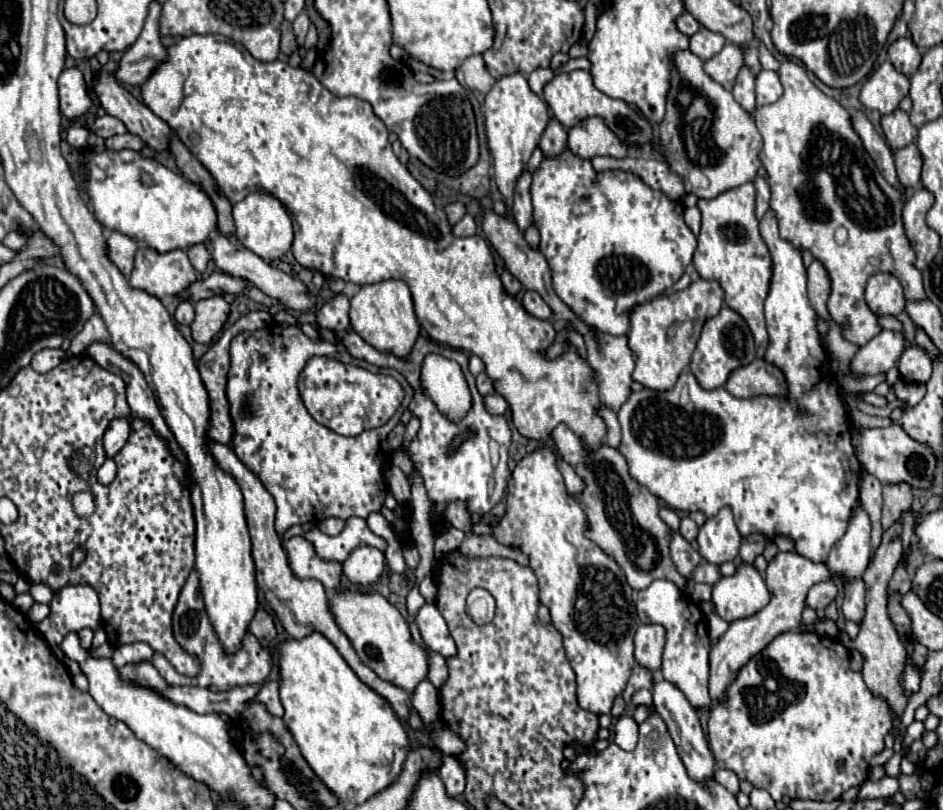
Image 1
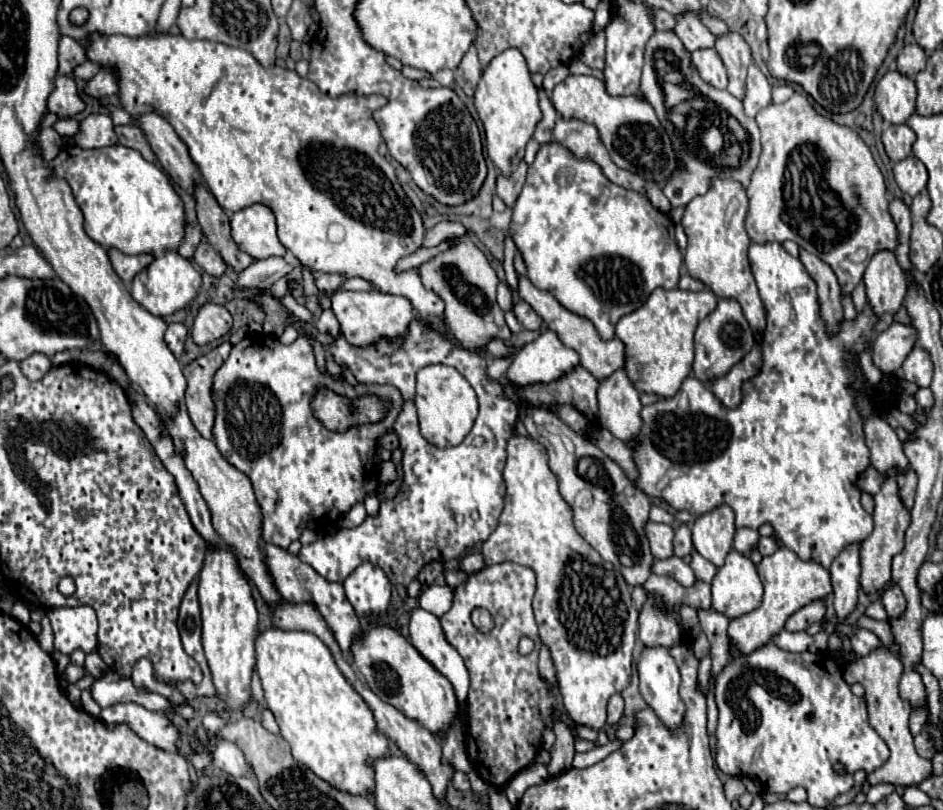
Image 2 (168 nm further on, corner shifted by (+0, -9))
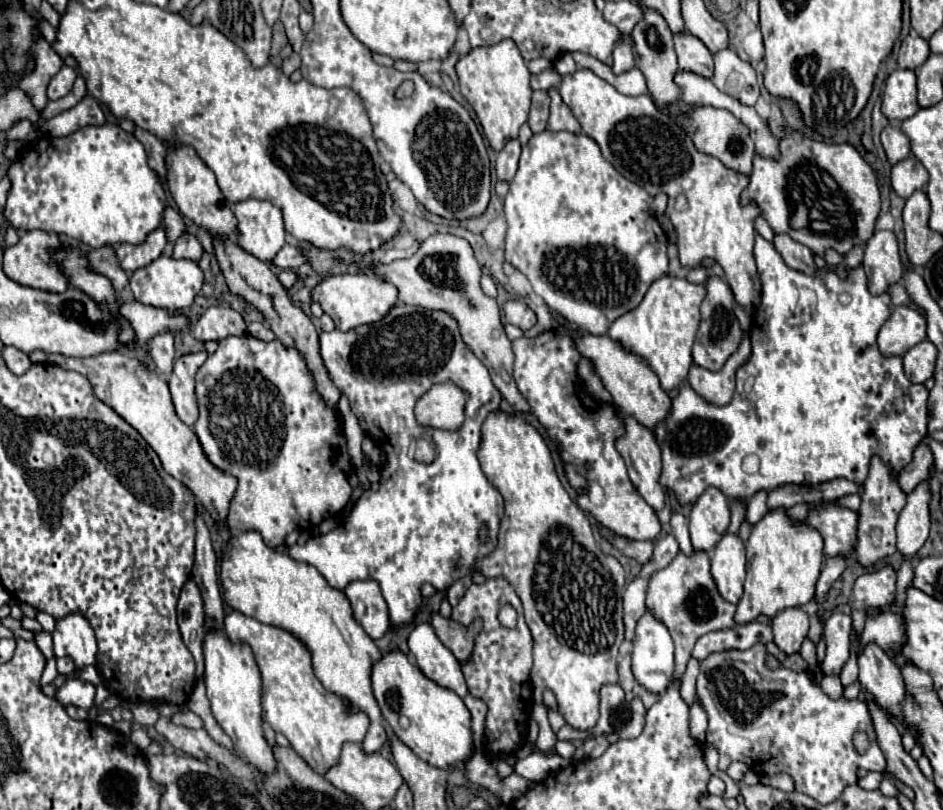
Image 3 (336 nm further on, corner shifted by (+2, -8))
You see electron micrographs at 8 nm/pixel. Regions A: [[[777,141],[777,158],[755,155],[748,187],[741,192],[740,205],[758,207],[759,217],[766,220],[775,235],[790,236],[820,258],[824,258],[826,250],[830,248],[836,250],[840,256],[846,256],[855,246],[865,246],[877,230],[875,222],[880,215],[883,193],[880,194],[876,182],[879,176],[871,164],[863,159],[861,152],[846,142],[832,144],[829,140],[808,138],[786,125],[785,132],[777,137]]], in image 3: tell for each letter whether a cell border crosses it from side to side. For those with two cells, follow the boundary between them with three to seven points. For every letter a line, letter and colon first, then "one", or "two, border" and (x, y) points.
A: one

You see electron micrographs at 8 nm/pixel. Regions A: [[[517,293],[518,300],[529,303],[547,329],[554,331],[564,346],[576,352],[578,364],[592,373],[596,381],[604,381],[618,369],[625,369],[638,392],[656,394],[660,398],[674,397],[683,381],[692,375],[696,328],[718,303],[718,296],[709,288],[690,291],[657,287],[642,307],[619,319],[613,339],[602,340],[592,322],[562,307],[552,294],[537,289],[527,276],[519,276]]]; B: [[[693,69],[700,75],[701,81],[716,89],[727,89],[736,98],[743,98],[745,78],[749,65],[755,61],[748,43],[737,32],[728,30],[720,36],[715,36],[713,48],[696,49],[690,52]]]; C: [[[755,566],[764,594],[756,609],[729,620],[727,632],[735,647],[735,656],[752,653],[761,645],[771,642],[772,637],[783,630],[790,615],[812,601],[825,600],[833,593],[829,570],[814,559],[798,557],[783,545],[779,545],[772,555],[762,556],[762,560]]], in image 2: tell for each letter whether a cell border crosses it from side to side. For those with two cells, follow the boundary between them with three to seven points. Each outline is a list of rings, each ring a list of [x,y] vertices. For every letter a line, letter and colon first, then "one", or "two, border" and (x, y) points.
A: two, border (614, 336), (624, 346), (626, 355), (625, 368)
B: two, border (713, 48), (723, 64), (727, 77), (727, 88)
C: one

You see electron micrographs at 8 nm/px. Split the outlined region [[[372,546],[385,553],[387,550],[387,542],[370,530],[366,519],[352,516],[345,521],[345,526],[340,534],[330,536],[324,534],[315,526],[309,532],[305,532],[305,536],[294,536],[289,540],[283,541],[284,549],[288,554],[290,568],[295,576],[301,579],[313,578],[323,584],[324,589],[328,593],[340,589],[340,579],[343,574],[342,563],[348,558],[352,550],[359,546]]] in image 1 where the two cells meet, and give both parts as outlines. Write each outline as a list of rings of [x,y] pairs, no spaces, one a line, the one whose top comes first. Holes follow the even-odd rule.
[[[356,516],[348,518],[342,532],[336,536],[324,534],[315,526],[309,532],[305,532],[305,537],[312,542],[322,560],[337,560],[340,563],[359,546],[372,546],[382,553],[387,550],[387,542],[370,530],[366,519]]]
[[[294,536],[285,540],[283,546],[295,576],[301,579],[318,580],[328,593],[340,589],[342,563],[337,560],[322,560],[316,553],[312,542],[308,541],[305,536]]]

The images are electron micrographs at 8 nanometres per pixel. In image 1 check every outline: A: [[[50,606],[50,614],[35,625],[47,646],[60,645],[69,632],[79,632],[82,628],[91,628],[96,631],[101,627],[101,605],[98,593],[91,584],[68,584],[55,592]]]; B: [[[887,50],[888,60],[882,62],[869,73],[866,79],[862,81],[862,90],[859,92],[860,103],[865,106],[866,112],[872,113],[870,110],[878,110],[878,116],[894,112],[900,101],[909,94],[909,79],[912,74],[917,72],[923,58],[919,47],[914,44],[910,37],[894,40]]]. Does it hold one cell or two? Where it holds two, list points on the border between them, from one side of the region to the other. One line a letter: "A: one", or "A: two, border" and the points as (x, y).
A: one
B: two, border (888, 59), (896, 70), (909, 78)

